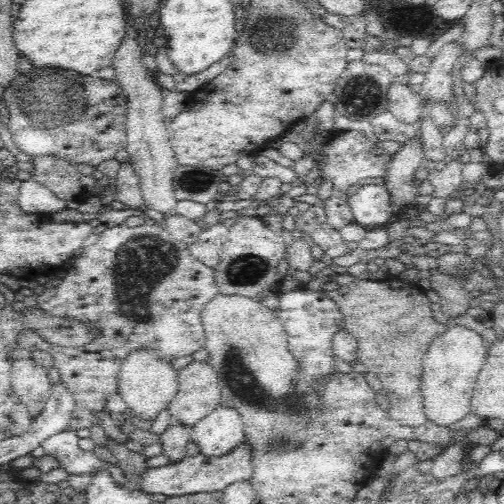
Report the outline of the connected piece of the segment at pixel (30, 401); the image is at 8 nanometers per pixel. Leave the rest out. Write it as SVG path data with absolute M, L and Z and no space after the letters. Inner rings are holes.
M33 359L15 360L12 364L11 387L26 405L29 417L36 420L52 396L52 383L45 368Z

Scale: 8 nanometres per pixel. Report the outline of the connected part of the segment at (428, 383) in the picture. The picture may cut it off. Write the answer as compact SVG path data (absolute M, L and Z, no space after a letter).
M449 325L446 332L432 340L422 360L423 378L419 384L426 421L450 429L471 414L474 386L487 356L484 348L482 337L465 325Z

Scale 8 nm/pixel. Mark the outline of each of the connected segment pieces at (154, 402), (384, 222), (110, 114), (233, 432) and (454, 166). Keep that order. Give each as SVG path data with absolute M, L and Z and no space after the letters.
M148 348L130 354L130 358L122 362L120 370L118 392L127 404L129 416L150 424L160 412L168 410L178 386L178 372L172 369L172 364L158 360L153 349Z
M364 185L349 198L349 205L352 209L354 223L366 230L384 228L386 229L399 208L392 203L392 195L384 185Z
M114 80L109 82L106 96L108 98L98 102L98 94L96 94L92 106L88 106L82 113L83 116L80 117L79 122L49 130L30 126L28 118L22 115L18 106L14 104L6 106L9 113L7 128L12 134L15 148L22 152L22 155L25 154L30 158L56 157L72 167L80 165L97 167L108 160L115 160L118 153L126 151L128 147L126 114L129 112L129 105L127 95Z
M220 405L191 429L189 438L199 444L202 453L217 457L225 455L242 442L245 438L244 428L244 419L238 409Z
M447 160L430 171L428 181L434 187L434 197L449 198L460 186L466 185L462 175L465 164L459 160Z

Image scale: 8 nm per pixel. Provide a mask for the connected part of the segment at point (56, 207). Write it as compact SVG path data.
M33 179L21 182L18 205L22 207L22 211L50 214L66 209L68 201L56 198L49 188Z

